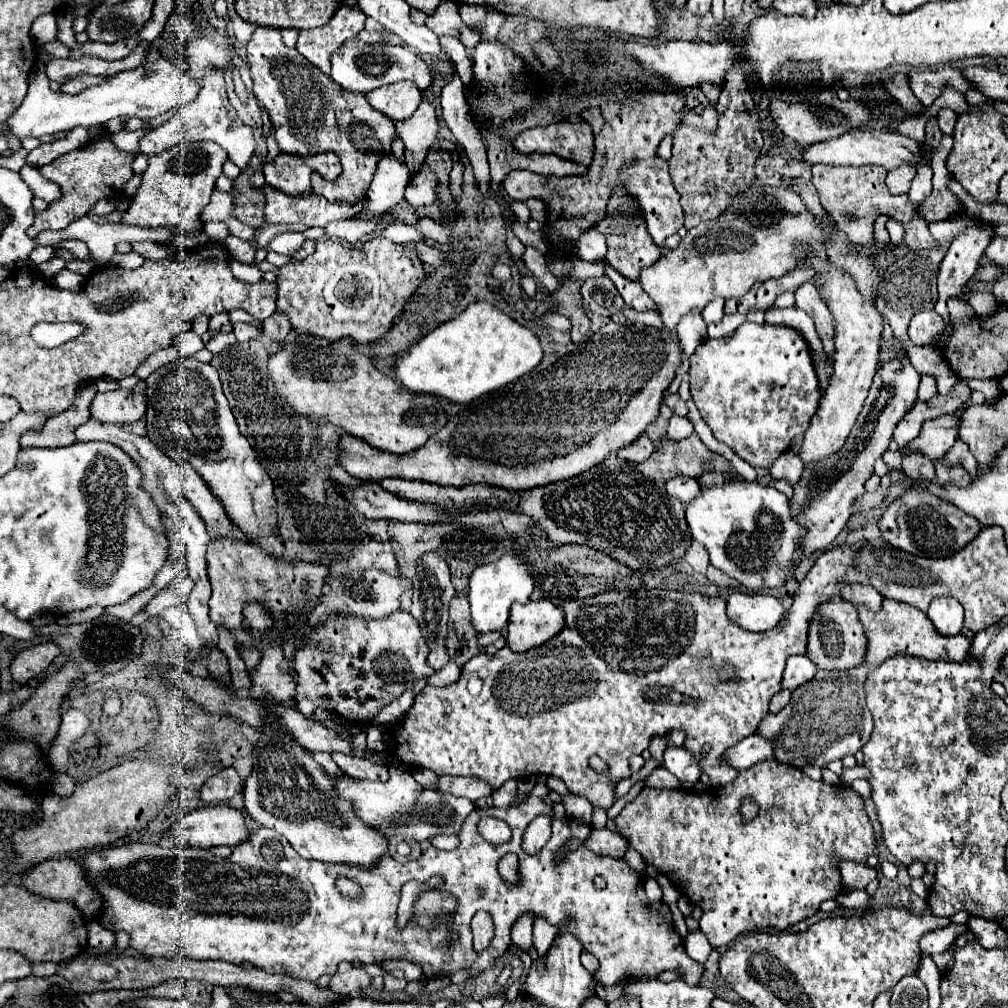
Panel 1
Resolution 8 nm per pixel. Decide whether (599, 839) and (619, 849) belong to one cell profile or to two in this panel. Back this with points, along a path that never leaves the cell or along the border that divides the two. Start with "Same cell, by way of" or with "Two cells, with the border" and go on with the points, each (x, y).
Same cell, by way of (616, 852)

